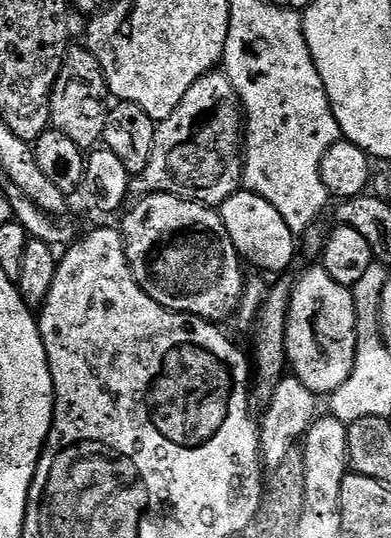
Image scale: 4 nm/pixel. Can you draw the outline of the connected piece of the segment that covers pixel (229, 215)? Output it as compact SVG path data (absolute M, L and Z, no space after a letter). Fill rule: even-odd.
M240 192L229 197L219 207L222 222L225 224L229 238L240 257L247 263L267 272L283 272L295 258L296 235L293 234L285 220L268 202L250 200L248 195Z

